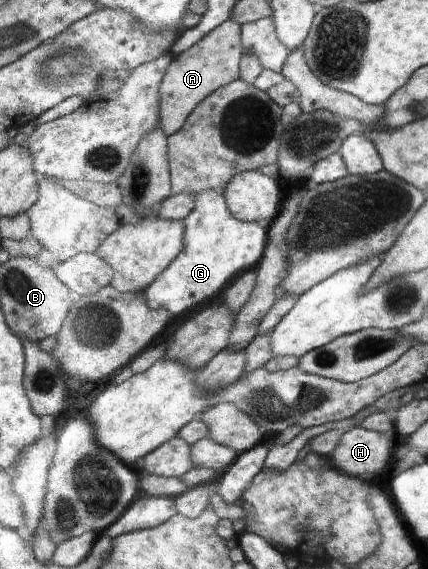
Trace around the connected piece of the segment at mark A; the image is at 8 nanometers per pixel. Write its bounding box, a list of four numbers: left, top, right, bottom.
[159,19,242,136]

